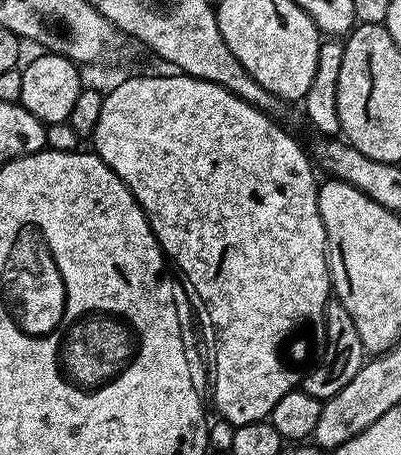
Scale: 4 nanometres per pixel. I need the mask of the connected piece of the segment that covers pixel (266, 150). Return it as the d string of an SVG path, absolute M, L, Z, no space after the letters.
M180 73L169 74L173 75L141 75L138 79L125 79L110 93L110 95L103 98L103 113L99 113L99 125L95 125L95 129L91 136L91 142L93 142L92 150L122 181L125 182L127 189L133 194L135 201L143 209L143 213L147 217L147 221L151 225L155 237L161 243L162 251L165 255L175 255L176 259L181 262L181 267L189 274L189 279L192 279L192 282L195 285L195 294L197 294L199 302L205 307L206 313L211 316L212 323L217 323L217 332L219 332L217 396L213 398L212 402L215 404L215 407L217 407L216 414L220 416L220 418L226 419L227 422L233 424L234 428L239 428L248 423L259 423L268 420L269 414L275 409L275 405L279 405L279 397L283 397L289 391L296 391L302 386L307 370L307 364L314 358L313 351L309 347L321 349L325 346L325 306L327 306L331 298L331 284L329 282L329 260L327 258L325 226L319 217L319 205L317 204L319 179L316 179L316 177L313 176L315 167L311 162L310 156L307 154L306 148L304 151L304 149L301 148L283 128L281 128L284 126L282 126L280 122L274 121L269 115L268 117L265 116L259 108L252 107L247 100L240 99L237 95L232 95L227 89L228 86L196 79L190 75L182 75Z

